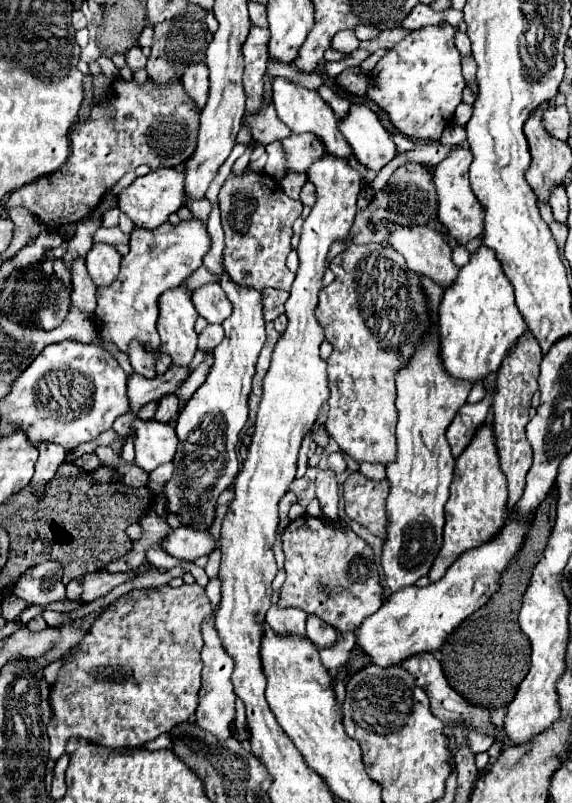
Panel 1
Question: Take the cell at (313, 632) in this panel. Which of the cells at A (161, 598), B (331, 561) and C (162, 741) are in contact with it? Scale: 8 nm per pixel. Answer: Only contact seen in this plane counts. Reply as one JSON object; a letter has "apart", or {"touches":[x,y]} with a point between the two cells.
{"A":"apart","B":{"touches":[323,621]},"C":"apart"}

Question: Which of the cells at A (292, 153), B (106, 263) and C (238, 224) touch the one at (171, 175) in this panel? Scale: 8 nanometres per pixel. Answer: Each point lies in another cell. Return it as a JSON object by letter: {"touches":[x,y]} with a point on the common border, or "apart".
{"A":"apart","B":"apart","C":"apart"}

